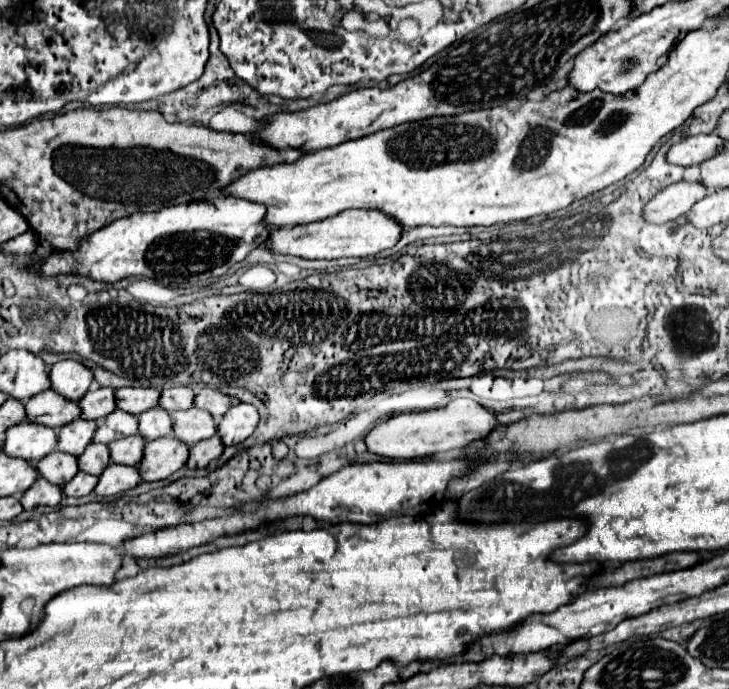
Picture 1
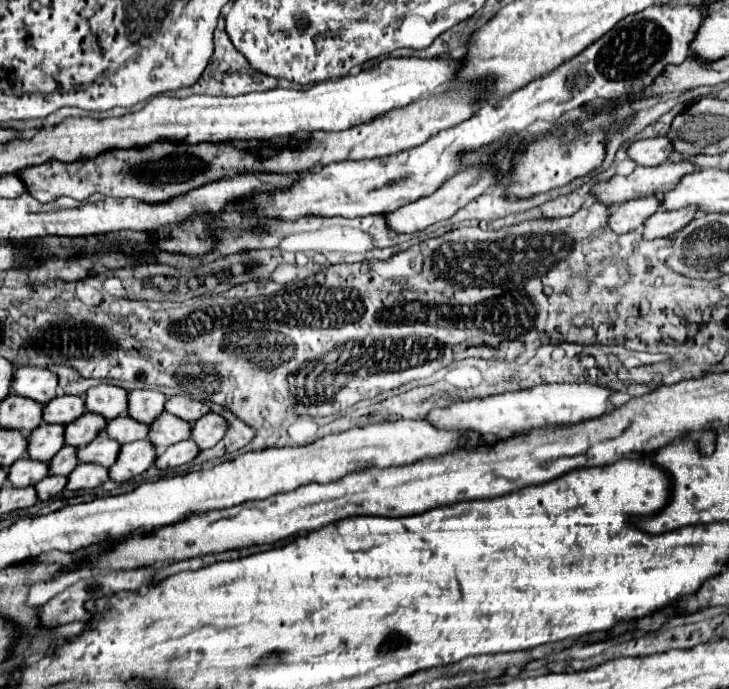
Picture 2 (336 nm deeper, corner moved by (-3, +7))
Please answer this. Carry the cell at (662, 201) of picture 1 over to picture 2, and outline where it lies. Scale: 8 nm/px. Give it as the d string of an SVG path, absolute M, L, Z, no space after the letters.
M656 197L646 199L630 199L614 209L614 213L608 217L608 225L614 233L628 233L642 229L644 221L656 213L660 207L660 201Z

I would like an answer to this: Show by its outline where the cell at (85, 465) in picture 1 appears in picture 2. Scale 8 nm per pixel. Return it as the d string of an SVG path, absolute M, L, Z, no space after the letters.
M62 447L54 455L54 459L48 461L48 465L50 465L50 475L68 475L78 465L76 449L74 447Z

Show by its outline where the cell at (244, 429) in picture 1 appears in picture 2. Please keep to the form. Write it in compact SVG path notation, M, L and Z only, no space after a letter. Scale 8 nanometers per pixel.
M206 413L192 425L192 439L198 445L198 449L210 449L214 447L226 433L226 423L216 413Z

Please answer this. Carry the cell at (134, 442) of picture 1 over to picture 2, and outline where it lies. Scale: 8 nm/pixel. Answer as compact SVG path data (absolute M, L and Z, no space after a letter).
M98 435L94 441L90 441L90 445L78 449L78 461L80 463L98 463L98 465L110 467L116 461L118 451L120 451L118 441L112 441L108 437Z

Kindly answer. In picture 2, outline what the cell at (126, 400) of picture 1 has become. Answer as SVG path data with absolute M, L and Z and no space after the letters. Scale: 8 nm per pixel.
M96 385L86 391L86 411L114 419L126 411L126 391L114 385Z

